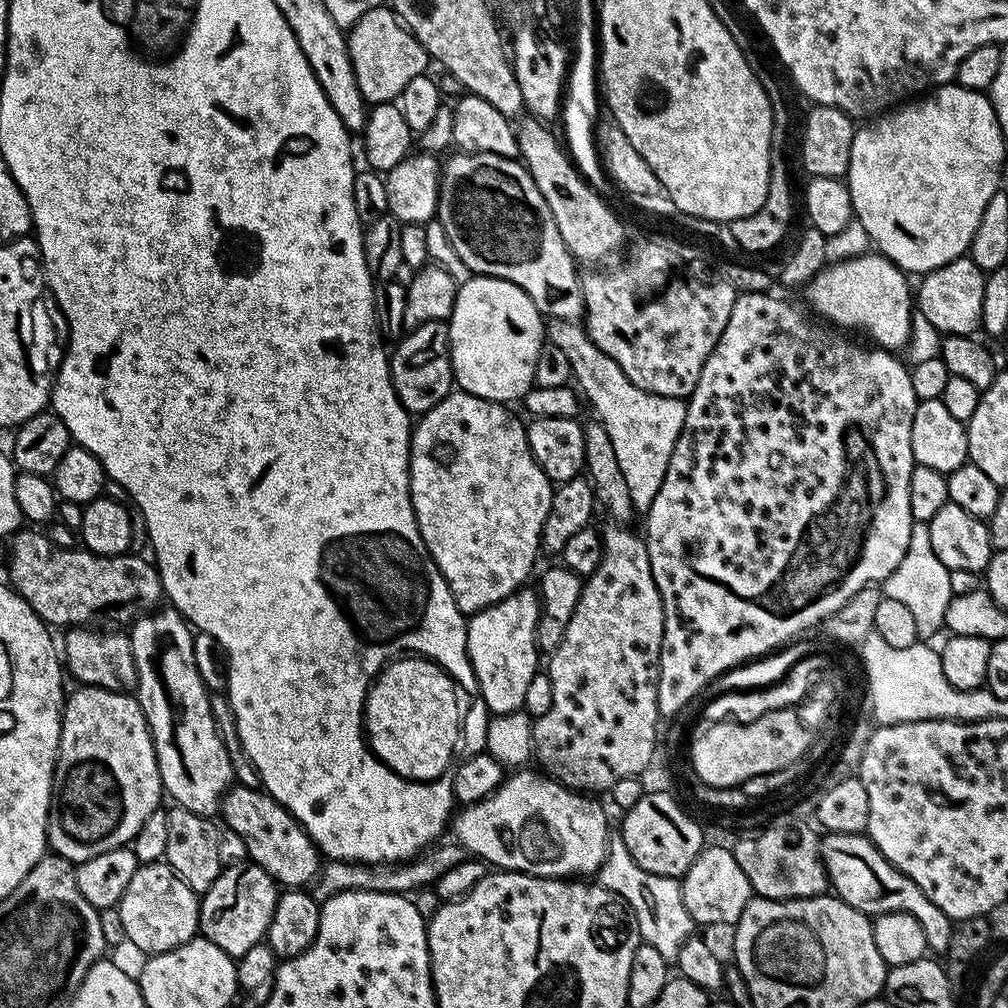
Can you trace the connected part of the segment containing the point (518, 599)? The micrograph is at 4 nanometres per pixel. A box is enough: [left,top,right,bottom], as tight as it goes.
[467,586,540,715]

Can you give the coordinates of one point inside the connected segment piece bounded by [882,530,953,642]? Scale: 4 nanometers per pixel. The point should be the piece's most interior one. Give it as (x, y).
(921, 582)

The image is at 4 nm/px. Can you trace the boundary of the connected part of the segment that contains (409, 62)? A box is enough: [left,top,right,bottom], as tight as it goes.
[346,7,429,105]

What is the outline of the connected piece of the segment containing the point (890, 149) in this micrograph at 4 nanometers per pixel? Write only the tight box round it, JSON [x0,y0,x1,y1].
[846,82,1006,274]

